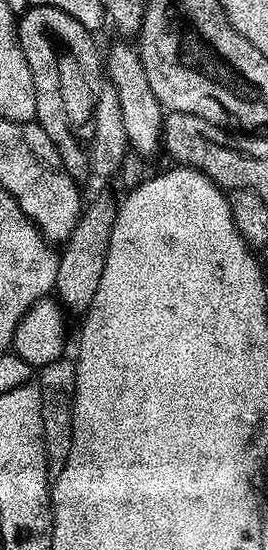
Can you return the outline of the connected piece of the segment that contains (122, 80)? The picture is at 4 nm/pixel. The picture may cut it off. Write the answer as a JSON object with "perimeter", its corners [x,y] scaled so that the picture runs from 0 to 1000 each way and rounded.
{"perimeter":[[[444,76],[392,95],[392,138],[437,164],[451,184],[455,220],[466,222],[466,244],[485,255],[485,267],[534,284],[563,284],[601,269],[608,251],[608,213],[616,198],[586,185],[586,171],[556,156],[556,140],[541,136],[541,120],[519,104],[519,89],[500,78]]]}

